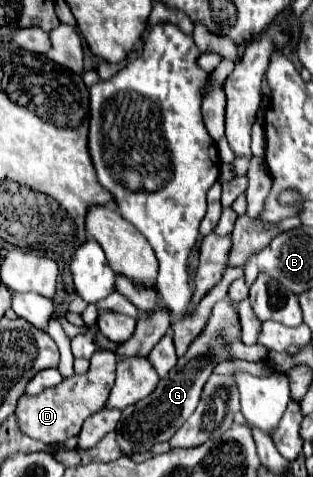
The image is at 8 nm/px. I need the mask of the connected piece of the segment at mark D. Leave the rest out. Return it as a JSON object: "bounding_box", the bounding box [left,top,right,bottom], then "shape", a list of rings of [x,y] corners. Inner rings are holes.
{"bounding_box":[16,351,116,443],"shape":[[[96,351],[90,359],[92,367],[84,375],[72,375],[64,379],[60,385],[46,389],[40,395],[22,395],[16,405],[18,427],[24,435],[42,441],[42,443],[58,443],[80,433],[82,423],[96,411],[104,407],[108,393],[114,385],[116,375],[116,361],[110,351]]]}

